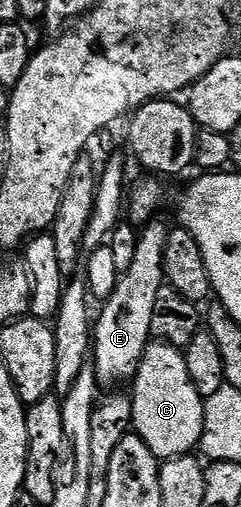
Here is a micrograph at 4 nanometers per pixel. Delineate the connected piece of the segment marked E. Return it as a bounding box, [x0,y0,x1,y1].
[93,221,169,389]

